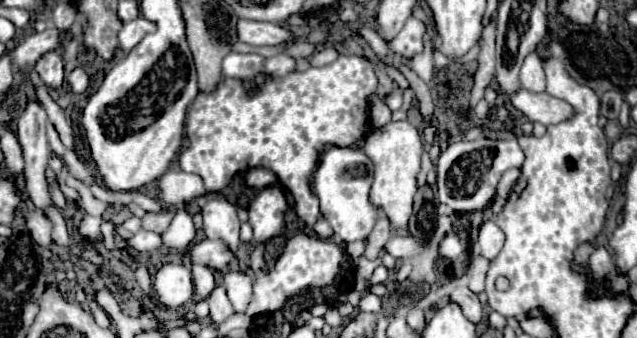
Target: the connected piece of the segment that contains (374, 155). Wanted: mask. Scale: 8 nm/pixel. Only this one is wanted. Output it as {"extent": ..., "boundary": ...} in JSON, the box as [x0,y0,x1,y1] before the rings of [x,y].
{"extent":[364,120,422,232],"boundary":[[[402,120],[402,122],[388,122],[386,126],[372,130],[364,140],[364,152],[374,162],[374,184],[370,190],[370,202],[390,220],[390,230],[408,232],[408,220],[412,216],[414,194],[418,190],[416,178],[420,172],[420,158],[422,158],[422,140],[418,130]]]}

